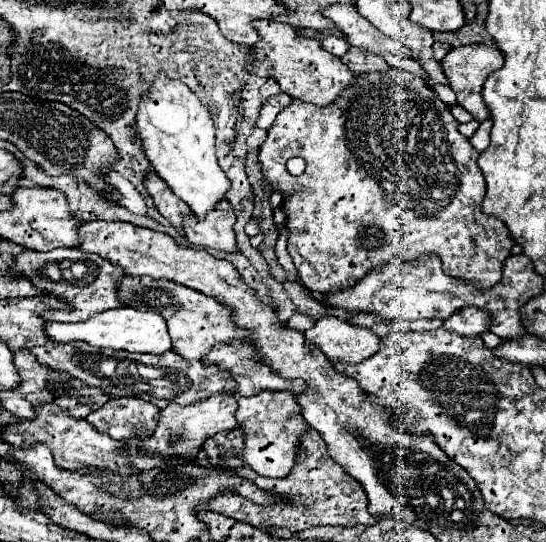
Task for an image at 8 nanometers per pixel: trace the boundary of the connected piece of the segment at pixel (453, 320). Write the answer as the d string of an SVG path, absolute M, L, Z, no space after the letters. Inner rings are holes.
M465 308L457 310L453 316L449 316L443 322L443 328L449 332L455 332L459 336L479 336L485 330L489 330L489 314L485 310L477 308Z

